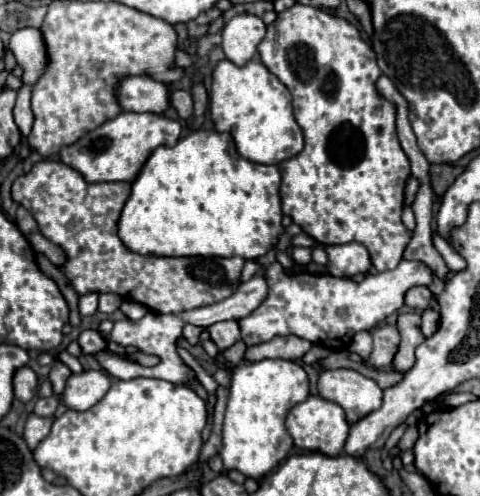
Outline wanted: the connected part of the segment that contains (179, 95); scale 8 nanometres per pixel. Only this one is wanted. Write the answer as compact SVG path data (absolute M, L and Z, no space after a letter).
M177 90L171 94L171 106L177 110L181 118L189 118L193 114L193 100L187 90Z

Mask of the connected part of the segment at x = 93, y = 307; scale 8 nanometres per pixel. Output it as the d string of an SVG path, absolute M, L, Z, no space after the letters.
M85 294L79 298L79 312L81 316L91 316L97 312L98 294Z

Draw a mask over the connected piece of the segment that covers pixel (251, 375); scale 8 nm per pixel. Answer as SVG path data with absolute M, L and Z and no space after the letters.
M273 358L239 364L233 370L229 386L229 400L223 420L223 444L219 450L225 470L235 468L249 478L261 478L285 460L293 448L293 438L285 430L287 412L307 396L309 378L297 362Z

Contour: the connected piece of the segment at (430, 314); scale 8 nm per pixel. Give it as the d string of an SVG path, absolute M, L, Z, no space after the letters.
M427 308L427 310L423 310L423 322L421 322L421 332L425 334L425 336L431 336L435 330L437 330L437 326L439 326L439 314L433 310L433 308Z

